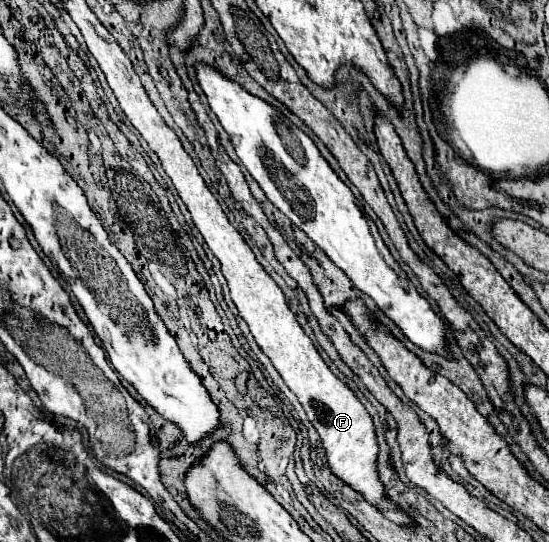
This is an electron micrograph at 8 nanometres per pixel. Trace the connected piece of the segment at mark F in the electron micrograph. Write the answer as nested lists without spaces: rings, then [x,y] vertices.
[[[92,16],[92,20],[74,20],[74,22],[80,28],[86,44],[88,44],[90,54],[96,58],[98,66],[102,68],[102,72],[108,80],[108,86],[112,88],[122,112],[126,114],[130,124],[142,134],[142,138],[148,142],[150,150],[156,152],[156,156],[160,158],[164,172],[170,176],[170,180],[176,186],[182,202],[186,204],[188,212],[192,214],[194,226],[200,230],[200,234],[206,240],[212,254],[220,260],[222,274],[228,280],[232,302],[236,304],[240,316],[248,324],[256,344],[272,360],[274,368],[280,372],[286,386],[298,396],[298,400],[304,406],[310,422],[318,430],[318,434],[322,438],[322,446],[326,450],[330,470],[340,480],[344,480],[348,486],[358,490],[370,504],[378,506],[384,512],[384,516],[388,516],[392,522],[412,526],[414,522],[404,512],[400,512],[394,502],[386,500],[384,486],[378,480],[378,474],[376,474],[378,444],[376,444],[372,416],[366,412],[366,408],[356,398],[356,394],[344,382],[340,382],[332,374],[332,370],[326,366],[326,362],[320,358],[312,340],[304,334],[296,316],[288,308],[280,286],[266,274],[266,270],[258,264],[258,260],[256,260],[254,252],[250,250],[250,246],[246,244],[246,240],[228,222],[228,218],[222,212],[218,200],[214,198],[214,194],[206,186],[204,178],[198,174],[198,168],[196,168],[194,160],[186,154],[186,150],[184,150],[182,142],[178,140],[176,132],[166,126],[166,122],[158,114],[156,106],[150,102],[146,90],[140,84],[140,78],[136,76],[134,68],[128,60],[128,56],[118,46],[114,36],[94,16]]]

